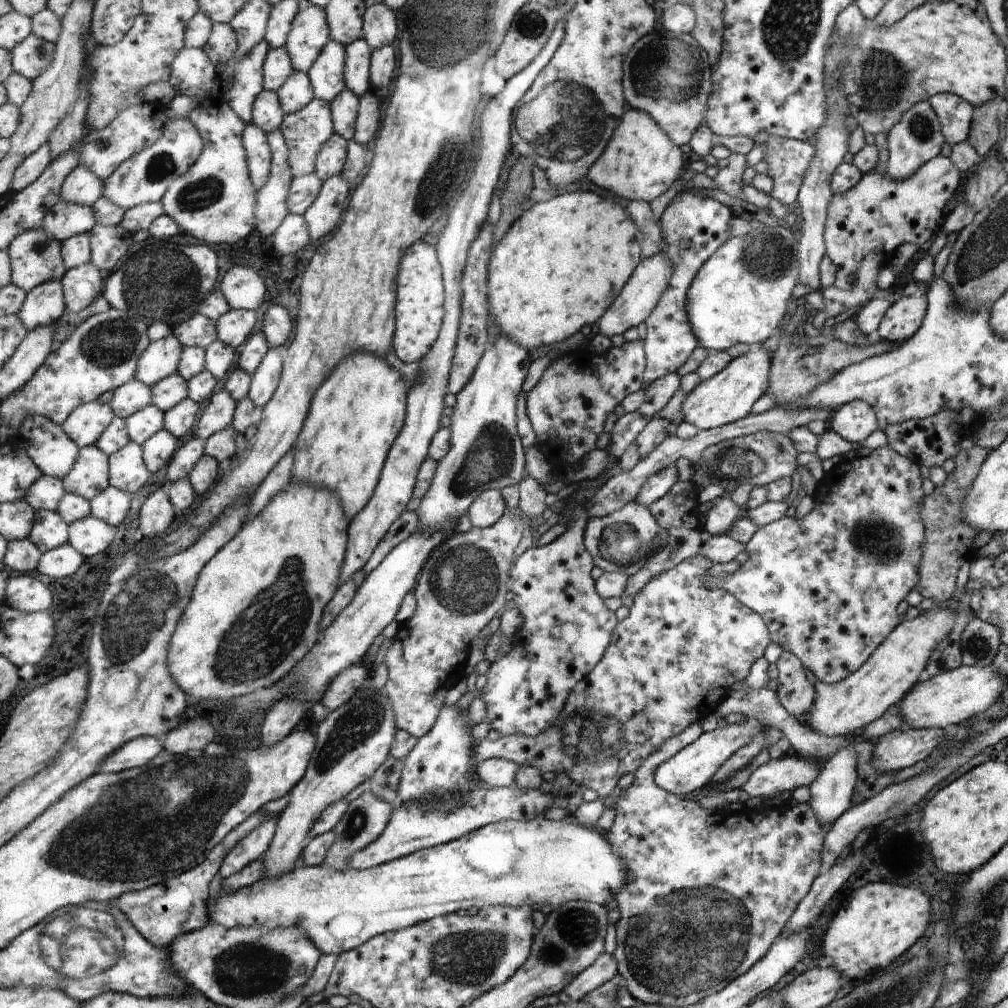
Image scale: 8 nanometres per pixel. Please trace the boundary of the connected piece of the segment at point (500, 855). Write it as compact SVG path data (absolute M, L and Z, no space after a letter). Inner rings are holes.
M543 815L522 822L509 819L490 823L452 842L420 849L363 871L348 867L335 871L322 864L303 864L240 890L227 893L222 889L217 898L207 902L207 915L210 922L227 929L238 926L259 926L268 930L298 927L322 954L338 956L357 949L372 937L468 908L481 909L490 905L516 908L526 904L540 908L548 904L557 909L565 901L580 900L606 906L617 897L624 884L625 865L601 830L553 821Z

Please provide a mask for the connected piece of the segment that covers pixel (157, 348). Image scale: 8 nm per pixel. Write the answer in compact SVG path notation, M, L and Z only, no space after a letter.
M173 334L152 341L145 352L141 354L136 378L152 388L157 382L177 372L182 351L183 346L180 340Z

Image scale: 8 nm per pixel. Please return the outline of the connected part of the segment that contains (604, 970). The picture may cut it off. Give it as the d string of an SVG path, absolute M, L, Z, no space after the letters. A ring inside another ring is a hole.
M601 954L592 965L580 974L566 989L572 1002L578 1002L579 998L591 990L602 986L617 973L617 962L613 955Z

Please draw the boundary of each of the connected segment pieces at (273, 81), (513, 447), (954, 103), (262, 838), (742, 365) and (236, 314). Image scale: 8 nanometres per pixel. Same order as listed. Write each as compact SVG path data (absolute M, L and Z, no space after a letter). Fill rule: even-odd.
M286 47L270 49L263 64L264 89L277 92L289 80L296 68Z
M504 333L492 343L488 343L485 353L481 358L472 380L456 395L456 403L453 406L451 416L451 445L437 463L434 478L430 488L422 497L422 503L416 510L419 516L419 525L416 531L422 529L443 529L448 525L456 526L458 519L467 514L469 506L474 504L476 498L487 490L504 487L514 487L516 482L522 480L524 472L524 450L520 444L520 437L516 434L516 396L520 392L520 386L528 374L530 366L530 349L511 341Z
M938 93L927 100L940 119L942 131L950 145L968 140L972 130L972 108L966 99L952 93Z
M271 816L224 857L217 872L222 880L240 872L246 865L262 858L269 850L270 843L276 834L277 816Z
M756 344L747 353L732 359L724 370L708 380L701 381L684 402L685 421L696 424L701 431L740 420L750 414L752 404L768 390L770 358L770 352L766 352L764 348L757 348Z
M230 309L224 316L215 320L217 340L234 346L235 349L244 344L250 338L252 328L256 326L256 313L244 309Z

